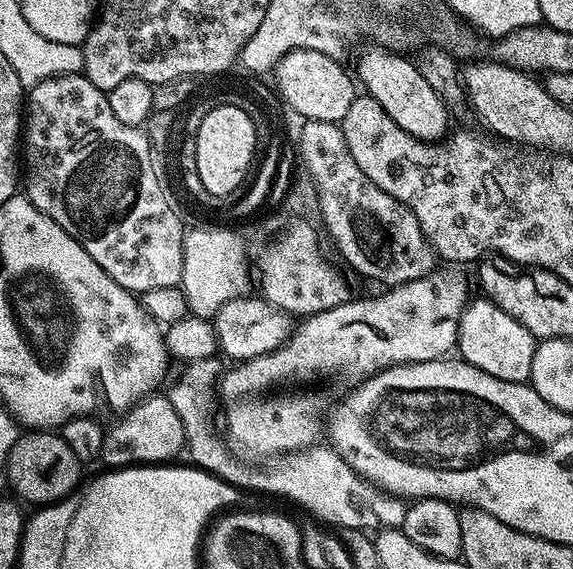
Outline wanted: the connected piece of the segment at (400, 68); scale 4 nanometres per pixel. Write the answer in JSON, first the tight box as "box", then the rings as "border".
{"box":[355,45,450,141],"border":[[[373,45],[370,51],[362,53],[357,71],[355,70],[360,86],[372,99],[379,101],[379,105],[387,109],[387,117],[391,117],[391,121],[395,121],[395,125],[399,125],[407,133],[426,141],[444,140],[447,135],[445,130],[449,127],[450,108],[441,100],[439,93],[435,93],[435,89],[427,85],[423,73],[419,73],[412,58],[404,59],[403,56],[388,51],[389,49],[385,45]]]}

